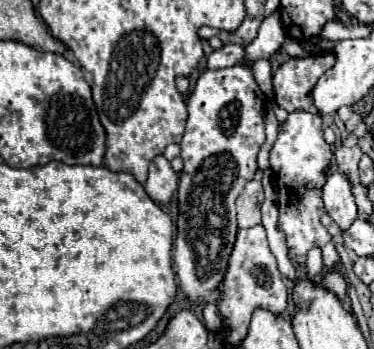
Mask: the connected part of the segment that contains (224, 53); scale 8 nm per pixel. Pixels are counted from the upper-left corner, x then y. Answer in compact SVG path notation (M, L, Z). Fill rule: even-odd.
M228 43L218 51L212 51L206 57L206 65L208 69L224 69L224 67L232 67L236 63L244 61L244 49L240 45Z

